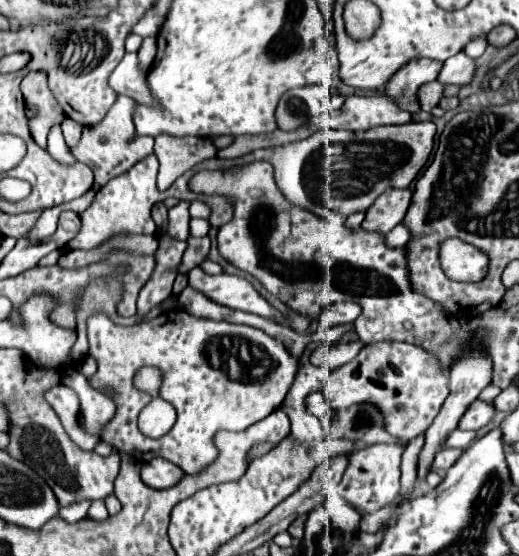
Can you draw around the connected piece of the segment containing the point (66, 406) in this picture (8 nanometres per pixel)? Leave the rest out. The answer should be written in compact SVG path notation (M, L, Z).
M54 385L44 393L44 399L50 403L50 407L56 411L56 415L62 421L64 431L68 437L84 451L92 451L92 447L98 443L98 437L92 437L84 433L78 425L78 399L76 395L64 387L64 385Z

